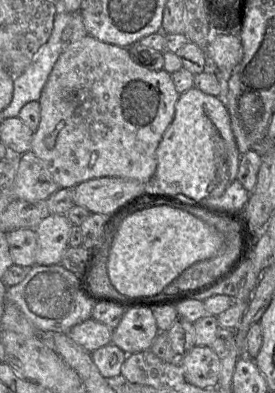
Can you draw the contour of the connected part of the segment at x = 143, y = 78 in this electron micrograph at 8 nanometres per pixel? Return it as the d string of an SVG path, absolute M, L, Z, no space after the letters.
M88 34L76 42L65 45L63 52L55 63L42 89L39 99L40 122L32 137L31 151L44 164L51 178L59 188L73 188L82 182L100 177L121 177L135 179L140 182L149 182L154 177L157 167L157 147L165 130L174 118L175 105L179 96L180 94L175 89L170 73L164 69L148 69L134 61L128 48L102 42Z

